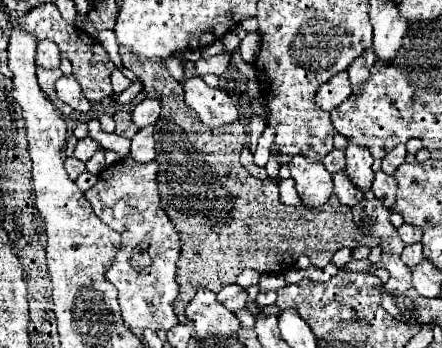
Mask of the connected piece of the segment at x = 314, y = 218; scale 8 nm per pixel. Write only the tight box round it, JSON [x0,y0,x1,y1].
[124,56,380,320]

